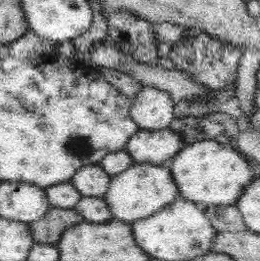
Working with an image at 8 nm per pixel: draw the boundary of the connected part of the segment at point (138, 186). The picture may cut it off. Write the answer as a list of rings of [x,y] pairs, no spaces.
[[[134,163],[119,174],[111,176],[109,188],[103,197],[113,219],[132,223],[163,210],[179,194],[179,187],[168,167],[151,163]]]

